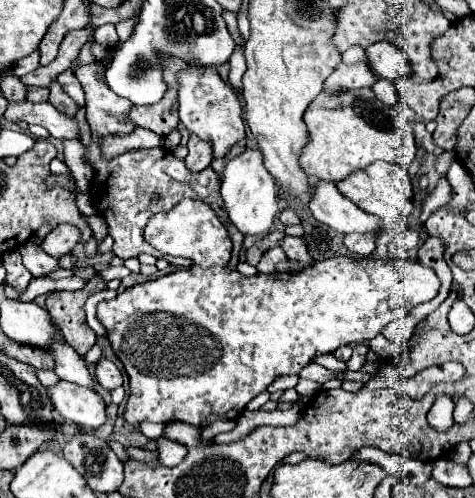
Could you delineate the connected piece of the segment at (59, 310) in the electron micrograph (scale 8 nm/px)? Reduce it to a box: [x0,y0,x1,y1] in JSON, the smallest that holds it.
[47,284,105,356]

